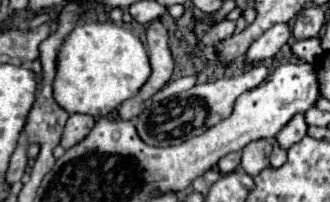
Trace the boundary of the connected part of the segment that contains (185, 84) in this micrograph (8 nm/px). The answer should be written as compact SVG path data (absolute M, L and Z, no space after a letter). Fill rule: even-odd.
M198 73L191 76L185 76L175 81L170 81L162 90L157 92L153 97L153 102L162 102L169 96L175 96L179 92L191 89L196 84Z

